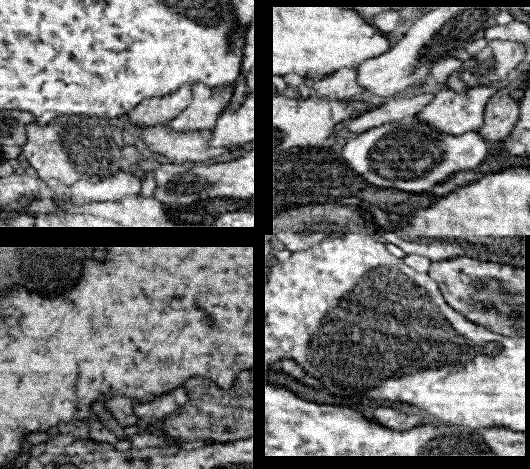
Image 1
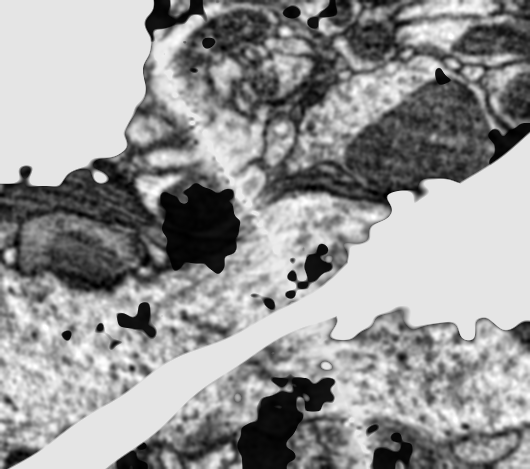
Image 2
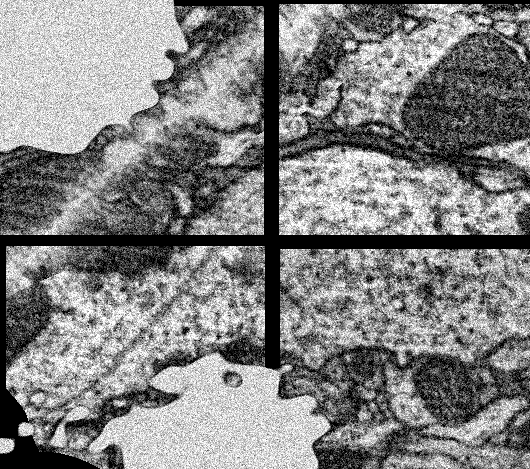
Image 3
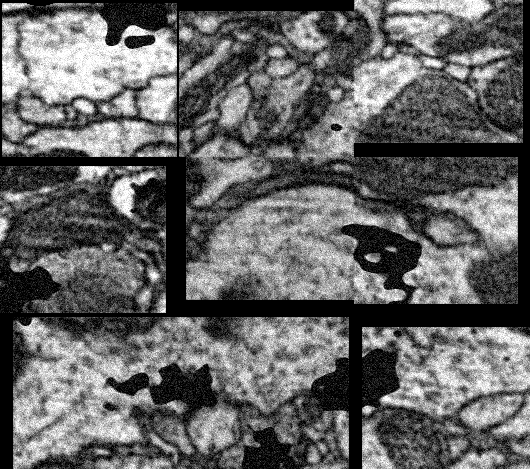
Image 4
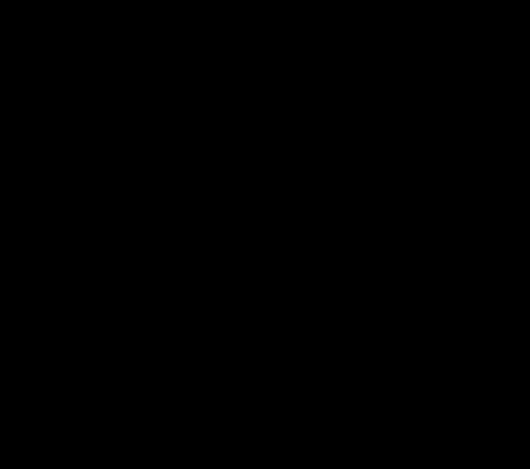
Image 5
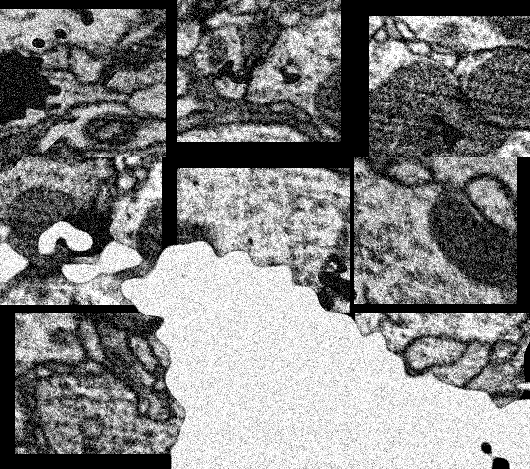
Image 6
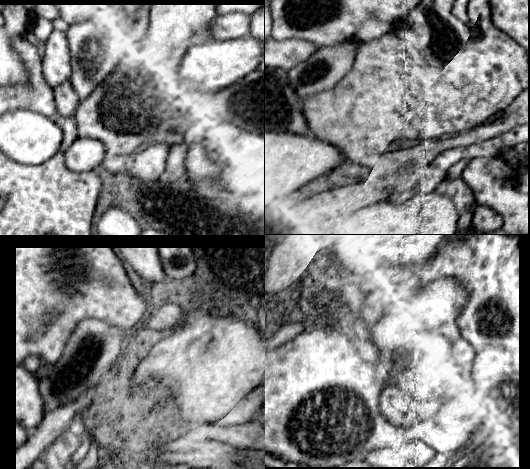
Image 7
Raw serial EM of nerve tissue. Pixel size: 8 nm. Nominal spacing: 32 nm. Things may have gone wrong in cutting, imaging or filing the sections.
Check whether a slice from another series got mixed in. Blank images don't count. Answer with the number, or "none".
7

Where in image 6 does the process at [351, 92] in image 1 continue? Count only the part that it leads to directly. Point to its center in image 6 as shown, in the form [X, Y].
[59, 59]

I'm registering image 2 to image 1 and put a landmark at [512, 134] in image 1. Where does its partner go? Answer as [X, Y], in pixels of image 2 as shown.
[288, 156]

